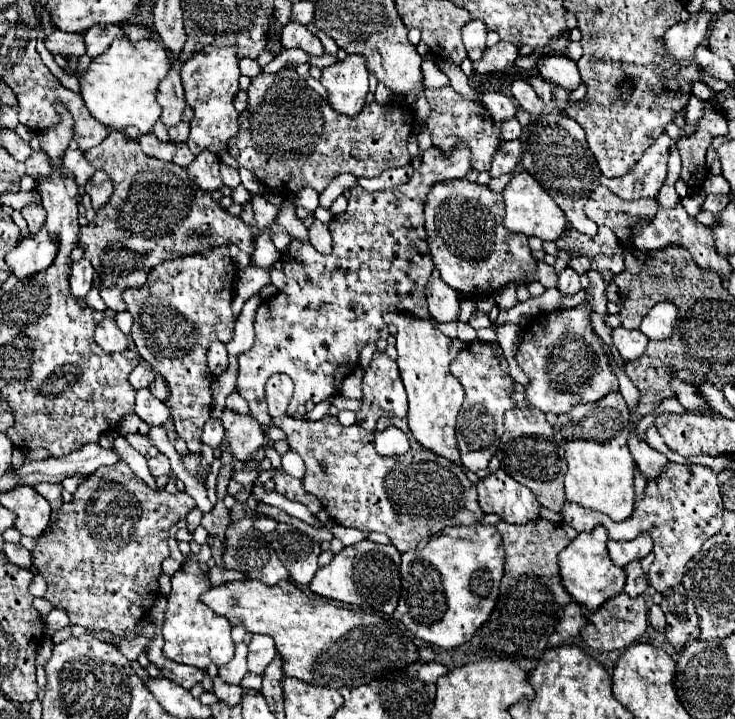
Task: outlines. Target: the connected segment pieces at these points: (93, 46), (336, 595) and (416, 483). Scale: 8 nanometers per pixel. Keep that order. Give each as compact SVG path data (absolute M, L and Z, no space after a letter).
M93 25L83 37L85 37L85 45L87 45L87 53L91 55L91 59L99 57L101 51L105 51L113 39L119 37L119 33L125 33L121 29L121 25Z
M361 541L357 545L343 547L329 565L321 567L311 579L309 589L315 595L327 599L391 615L397 607L401 593L399 563L401 563L401 553L393 545L377 545L373 541Z
M277 373L269 377L265 395L273 425L287 433L291 451L299 453L305 461L305 491L321 501L337 525L367 533L385 533L403 553L415 549L419 541L439 535L449 525L475 525L481 521L483 511L477 503L477 489L465 471L433 451L423 449L413 437L409 437L411 449L405 455L383 457L373 451L375 433L359 425L343 427L337 417L331 415L315 423L291 419L287 405L293 397L293 383L287 375Z

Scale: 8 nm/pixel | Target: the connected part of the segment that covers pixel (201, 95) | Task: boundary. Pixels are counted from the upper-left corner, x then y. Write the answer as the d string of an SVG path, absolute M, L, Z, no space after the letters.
M205 47L201 53L183 63L181 79L185 87L185 101L193 109L187 139L193 155L199 155L205 149L221 155L227 151L229 139L239 133L239 113L233 107L233 97L239 93L239 77L241 73L235 47Z

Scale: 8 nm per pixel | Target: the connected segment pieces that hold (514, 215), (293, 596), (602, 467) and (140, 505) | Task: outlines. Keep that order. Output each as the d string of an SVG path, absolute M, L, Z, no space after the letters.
M519 171L511 177L503 189L505 199L505 219L503 225L513 233L523 233L527 237L539 237L541 241L555 241L565 231L565 213L551 201L551 197L541 189L541 185L527 173Z
M253 579L223 583L205 591L201 601L215 613L225 615L233 625L245 627L245 631L269 635L285 661L283 673L311 685L335 689L357 687L389 669L419 661L413 641L391 627L387 619L337 607L323 599L311 599L289 581L273 587Z
M609 393L597 403L581 403L573 411L557 417L555 439L565 449L567 473L565 493L569 503L587 509L597 509L613 521L627 519L633 513L633 475L637 463L627 449L629 435L629 407L621 393Z
M117 461L115 465L109 465L109 467L99 467L95 473L91 473L79 487L77 491L73 493L73 499L71 503L63 503L57 511L57 519L55 523L51 525L49 533L41 535L31 551L33 555L33 567L45 577L47 581L47 591L43 595L43 599L47 599L53 607L59 607L59 609L65 609L71 623L73 625L81 625L89 635L97 637L97 639L103 639L101 633L103 631L109 631L111 635L115 637L125 637L129 631L135 631L135 627L141 623L141 619L151 611L153 607L153 601L157 599L157 591L159 591L159 585L157 585L157 579L161 575L161 563L169 557L169 547L167 547L167 539L169 539L169 529L179 521L179 519L185 519L187 513L195 507L195 499L189 497L185 491L177 491L177 493L161 493L159 489L151 489L147 487L131 469L125 461Z

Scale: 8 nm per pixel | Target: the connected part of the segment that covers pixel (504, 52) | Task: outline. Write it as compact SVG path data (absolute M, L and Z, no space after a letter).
M499 41L497 45L485 49L483 57L479 61L473 61L473 71L489 75L493 71L505 71L509 65L513 65L513 61L519 55L519 47L517 45L509 45Z

